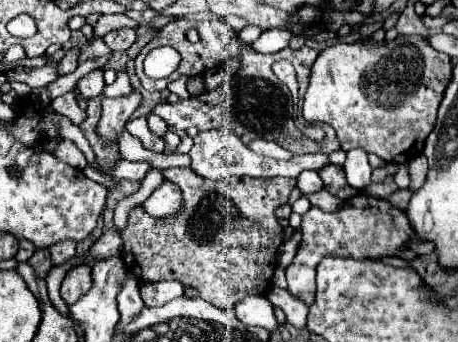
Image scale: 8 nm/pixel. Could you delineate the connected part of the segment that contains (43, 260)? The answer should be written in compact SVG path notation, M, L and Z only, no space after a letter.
M37 248L35 254L29 258L29 264L33 264L37 274L41 274L41 278L45 278L47 270L53 266L51 258L49 258L49 250L47 248Z

